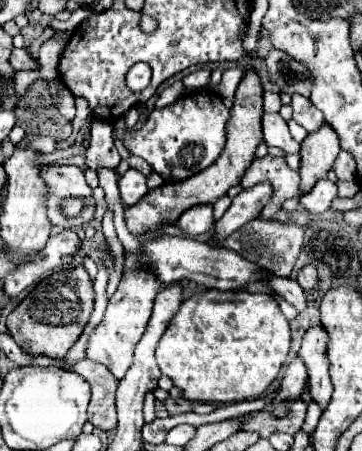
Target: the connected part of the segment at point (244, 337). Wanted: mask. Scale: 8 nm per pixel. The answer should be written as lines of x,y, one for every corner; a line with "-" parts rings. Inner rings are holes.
203,291
187,299
175,319
171,319
157,347
157,365
173,385
183,391
183,399
201,403
235,403
255,399
277,379
289,353
291,331
279,305
265,293
247,291

